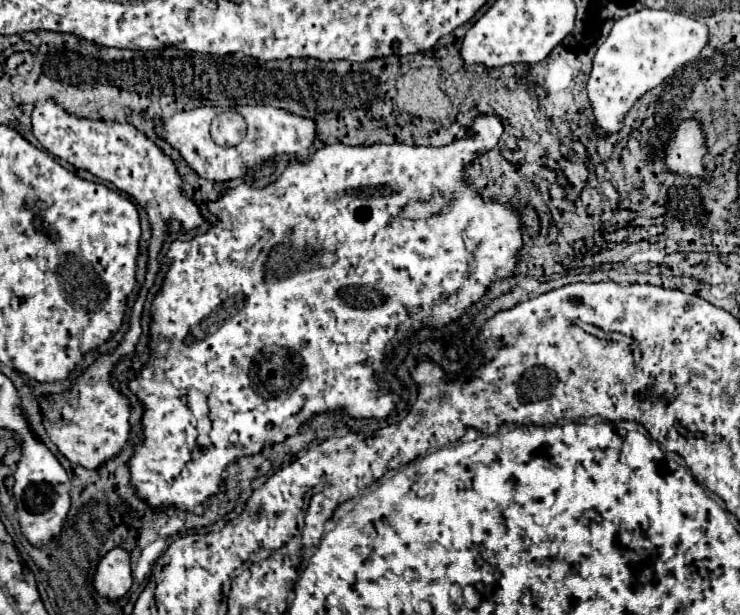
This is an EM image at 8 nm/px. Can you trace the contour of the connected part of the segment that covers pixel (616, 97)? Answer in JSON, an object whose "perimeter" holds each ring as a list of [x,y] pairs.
{"perimeter":[[[642,9],[618,19],[594,57],[588,79],[588,99],[594,113],[594,131],[610,137],[622,129],[624,115],[650,89],[674,75],[678,67],[694,61],[708,43],[708,27],[682,13]]]}

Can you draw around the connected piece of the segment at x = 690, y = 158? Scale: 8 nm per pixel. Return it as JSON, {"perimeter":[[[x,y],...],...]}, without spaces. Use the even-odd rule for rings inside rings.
{"perimeter":[[[694,119],[682,121],[676,131],[676,155],[666,157],[666,167],[680,175],[688,173],[694,177],[708,179],[708,173],[702,165],[704,153],[706,153],[706,143],[702,125]]]}

